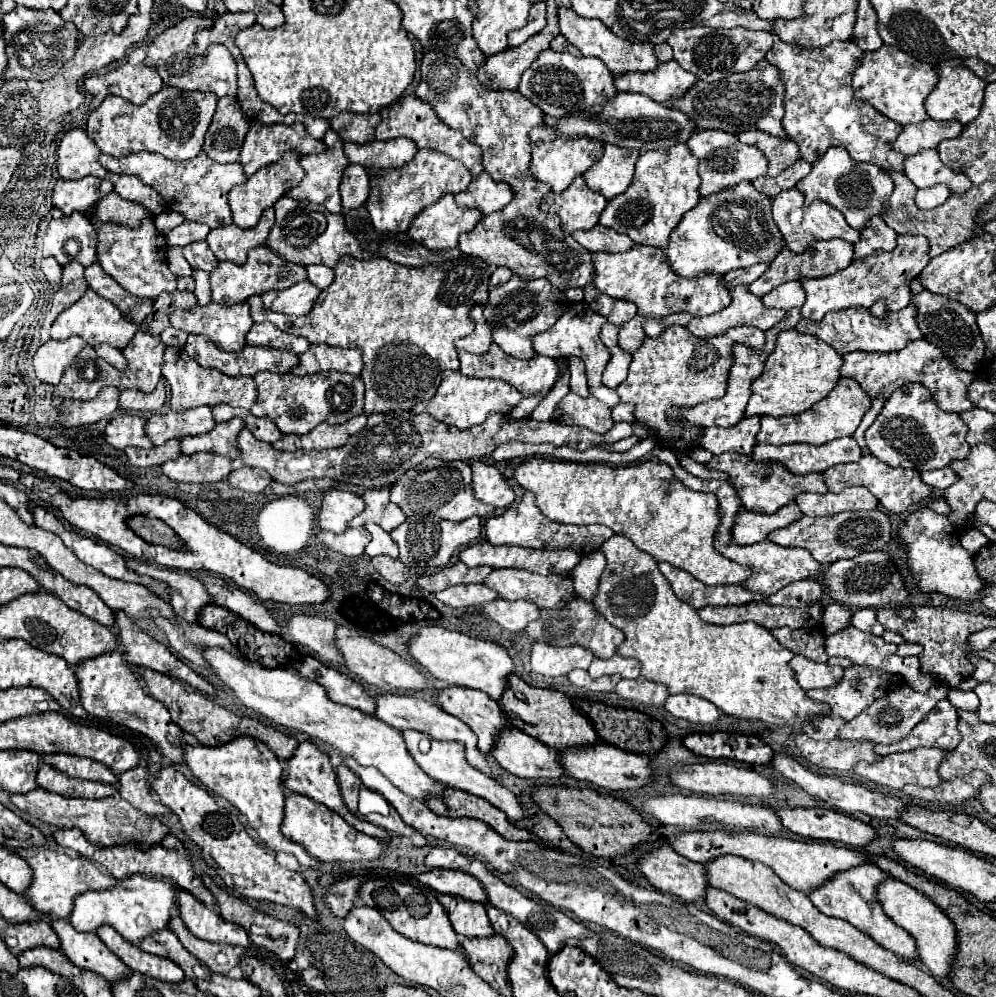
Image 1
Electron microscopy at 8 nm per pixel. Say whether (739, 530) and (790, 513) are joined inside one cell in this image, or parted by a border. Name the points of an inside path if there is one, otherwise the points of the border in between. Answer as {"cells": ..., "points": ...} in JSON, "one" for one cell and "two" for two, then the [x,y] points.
{"cells":"one","points":[[777,521]]}

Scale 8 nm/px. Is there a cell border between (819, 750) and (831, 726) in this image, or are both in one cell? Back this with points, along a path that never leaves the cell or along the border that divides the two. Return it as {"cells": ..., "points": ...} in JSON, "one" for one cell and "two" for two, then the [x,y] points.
{"cells":"two","points":[[803,732],[806,735],[808,735],[808,737],[811,737],[816,741],[833,741],[834,739],[847,739],[854,741],[864,740],[875,744]]}

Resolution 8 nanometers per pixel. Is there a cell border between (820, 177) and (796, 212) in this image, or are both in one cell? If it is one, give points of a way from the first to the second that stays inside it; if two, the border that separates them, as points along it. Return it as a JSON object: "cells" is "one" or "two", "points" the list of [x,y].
{"cells":"two","points":[[796,188],[797,192],[804,196],[805,206],[810,205],[812,201],[820,200],[824,201],[825,204],[832,205],[833,208]]}

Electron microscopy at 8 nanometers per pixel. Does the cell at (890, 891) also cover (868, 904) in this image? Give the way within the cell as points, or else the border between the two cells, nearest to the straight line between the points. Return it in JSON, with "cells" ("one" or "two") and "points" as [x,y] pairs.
{"cells":"two","points":[[889,878],[888,881],[883,882],[879,886],[877,892],[882,909],[896,925],[899,925],[902,929],[907,929],[908,933],[916,940]]}

